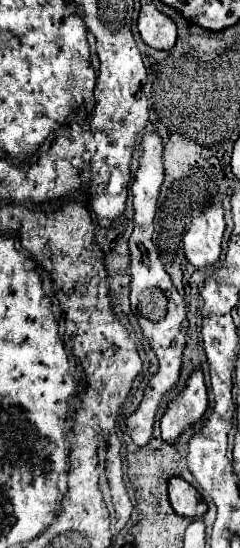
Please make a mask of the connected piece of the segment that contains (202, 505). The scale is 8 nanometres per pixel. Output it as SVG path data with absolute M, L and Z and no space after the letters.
M170 478L168 494L170 494L170 504L178 516L200 518L208 510L206 500L200 496L200 492L182 478Z

